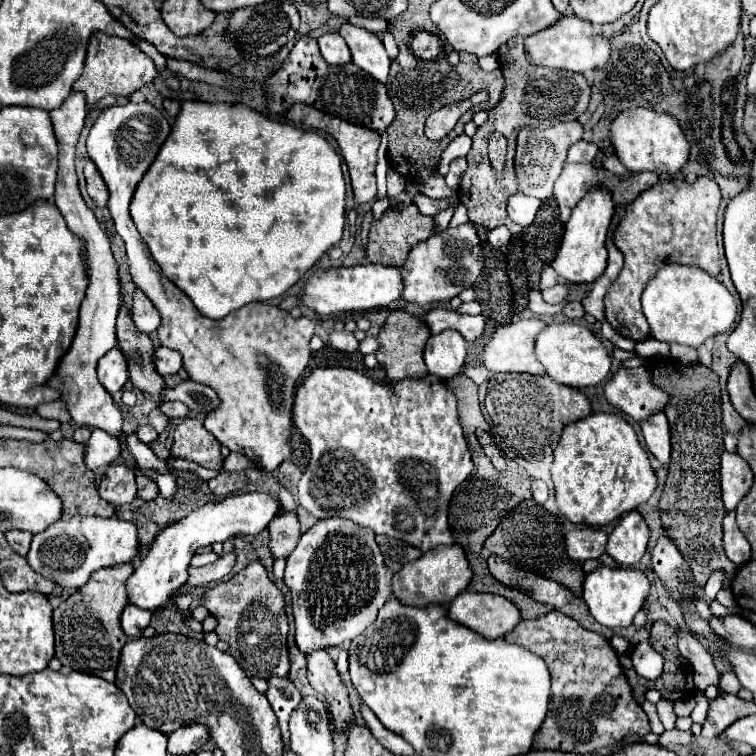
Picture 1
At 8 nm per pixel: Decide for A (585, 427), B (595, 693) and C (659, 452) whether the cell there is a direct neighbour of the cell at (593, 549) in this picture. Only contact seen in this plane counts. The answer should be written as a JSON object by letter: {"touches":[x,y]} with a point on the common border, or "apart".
{"A":{"touches":[588,525]},"B":"apart","C":"apart"}

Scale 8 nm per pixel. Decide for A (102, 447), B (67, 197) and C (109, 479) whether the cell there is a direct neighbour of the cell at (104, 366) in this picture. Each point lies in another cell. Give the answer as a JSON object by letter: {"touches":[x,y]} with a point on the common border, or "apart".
{"A":"apart","B":{"touches":[97,373]},"C":"apart"}

